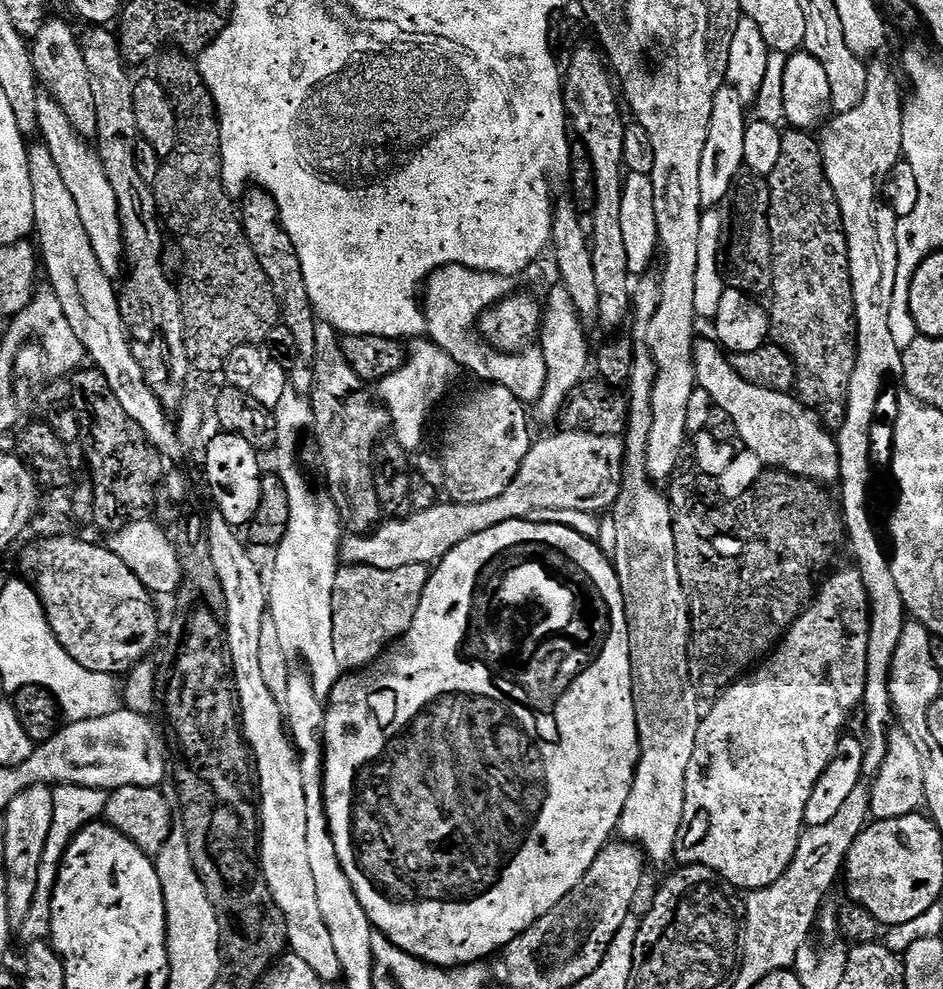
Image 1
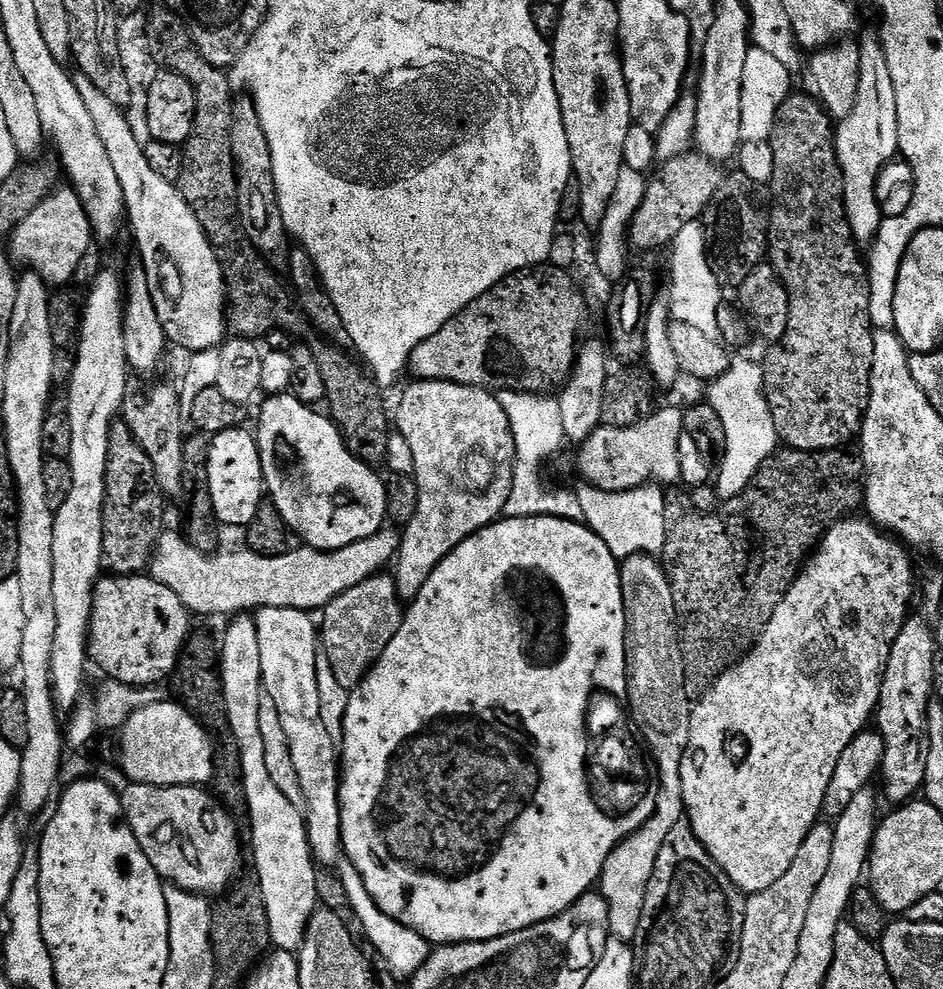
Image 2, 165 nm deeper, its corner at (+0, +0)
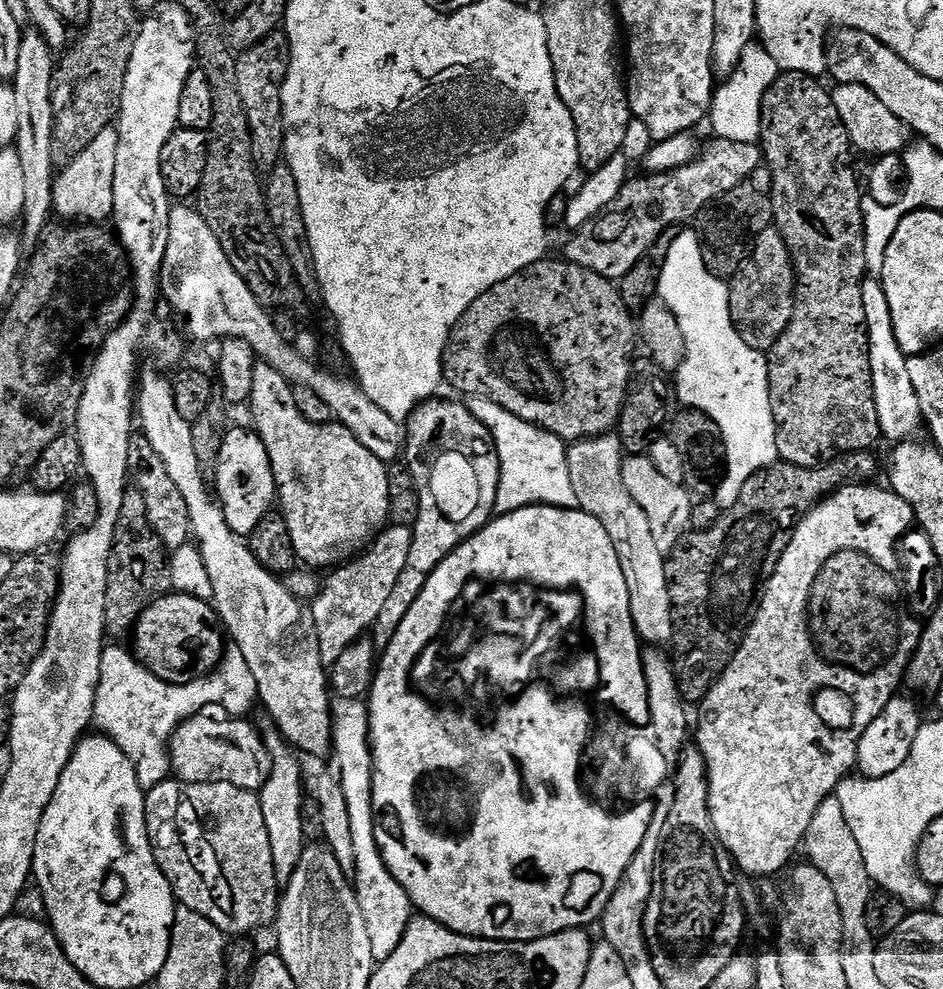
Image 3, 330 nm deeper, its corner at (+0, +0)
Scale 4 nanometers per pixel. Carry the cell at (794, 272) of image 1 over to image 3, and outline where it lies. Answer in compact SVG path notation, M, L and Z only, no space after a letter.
M785 72L777 76L776 81L766 90L762 98L760 111L760 139L762 156L767 168L772 171L773 188L770 195L772 201L772 218L774 226L782 234L792 259L792 268L796 272L796 301L790 318L790 326L778 338L768 357L768 389L770 390L770 406L776 423L776 445L780 460L785 464L802 466L803 468L816 468L819 464L830 462L835 456L847 452L867 452L873 447L875 440L881 439L880 423L874 402L874 386L872 385L872 371L868 357L868 328L865 326L866 310L862 306L862 290L868 268L868 244L864 241L864 208L860 205L862 188L856 185L856 172L852 169L852 156L854 149L848 140L846 130L842 126L842 118L834 110L832 96L829 89L820 85L821 81L814 76L804 73Z

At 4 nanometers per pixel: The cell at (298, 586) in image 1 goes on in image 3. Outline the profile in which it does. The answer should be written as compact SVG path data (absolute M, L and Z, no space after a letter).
M336 698L331 701L332 752L340 767L339 795L344 795L342 808L346 813L348 833L353 838L355 876L353 892L366 924L373 961L390 958L402 942L408 922L414 915L412 900L390 874L376 845L372 822L372 762L368 739L368 707L363 699Z

